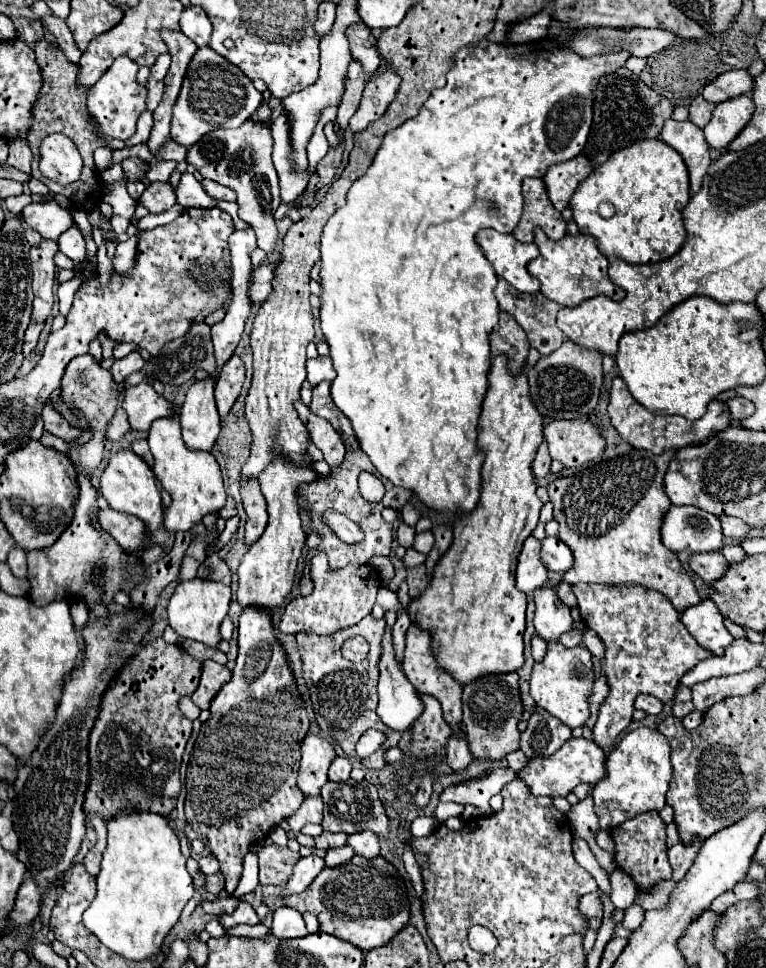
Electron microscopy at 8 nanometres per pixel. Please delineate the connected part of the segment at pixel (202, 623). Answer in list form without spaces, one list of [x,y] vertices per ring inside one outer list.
[[[189,579],[189,581],[181,581],[169,601],[169,625],[175,629],[175,633],[179,633],[185,639],[193,639],[199,643],[205,643],[209,647],[217,647],[221,641],[221,633],[219,633],[219,625],[223,621],[223,617],[229,611],[229,603],[231,603],[231,587],[217,583],[217,581],[205,581],[205,579]]]

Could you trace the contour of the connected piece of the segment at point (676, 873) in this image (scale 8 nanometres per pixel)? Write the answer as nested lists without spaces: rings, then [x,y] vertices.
[[[693,841],[689,847],[687,845],[673,845],[669,851],[667,851],[667,857],[669,857],[669,863],[671,863],[671,869],[673,869],[673,881],[681,881],[685,877],[685,873],[689,871],[693,859],[697,857],[697,851],[701,847],[701,841]]]

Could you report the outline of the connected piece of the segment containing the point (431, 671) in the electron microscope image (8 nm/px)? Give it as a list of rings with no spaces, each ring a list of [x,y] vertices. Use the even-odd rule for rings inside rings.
[[[411,625],[405,641],[407,641],[407,647],[405,647],[405,659],[403,659],[403,673],[409,677],[409,681],[413,683],[413,687],[419,693],[429,693],[441,703],[443,717],[449,723],[453,735],[461,735],[463,733],[463,725],[461,725],[461,691],[463,691],[463,687],[451,675],[447,675],[445,671],[439,669],[437,661],[433,659],[431,647],[429,647],[429,643],[431,643],[429,633],[421,631],[417,625]]]

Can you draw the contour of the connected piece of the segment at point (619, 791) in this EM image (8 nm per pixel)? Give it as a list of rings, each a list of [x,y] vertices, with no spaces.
[[[639,727],[627,733],[617,749],[609,753],[605,771],[607,775],[595,785],[591,793],[603,831],[613,831],[617,825],[639,813],[661,811],[665,807],[665,793],[669,791],[671,783],[671,761],[669,743],[657,729]]]

